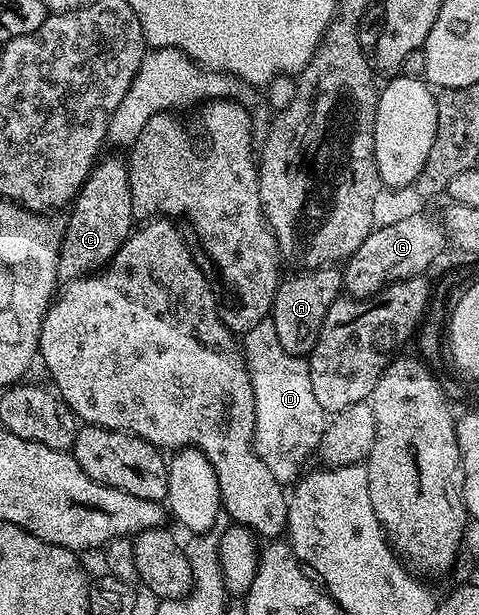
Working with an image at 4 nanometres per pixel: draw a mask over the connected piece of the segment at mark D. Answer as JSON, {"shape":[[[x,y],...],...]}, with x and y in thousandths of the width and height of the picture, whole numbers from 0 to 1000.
{"shape":[[[564,515],[507,543],[505,566],[526,620],[528,649],[534,652],[530,730],[580,782],[593,789],[608,787],[633,767],[633,751],[645,737],[653,738],[662,732],[681,689],[681,670],[670,665],[660,639],[653,637],[647,592],[633,579],[605,576],[593,567],[576,545],[572,520]]]}

